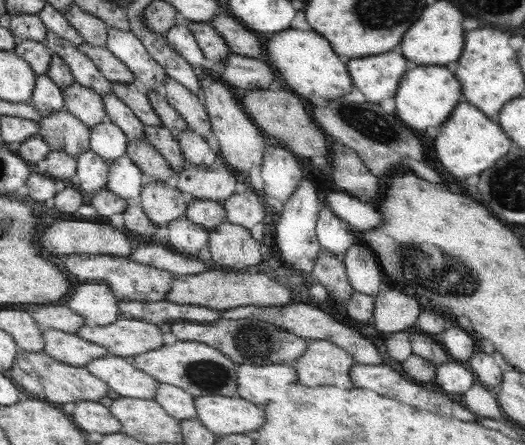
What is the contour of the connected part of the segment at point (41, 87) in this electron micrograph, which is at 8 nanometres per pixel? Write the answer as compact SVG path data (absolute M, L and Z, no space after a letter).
M47 74L38 75L30 104L40 111L42 117L62 111L65 109L65 94L62 91Z

